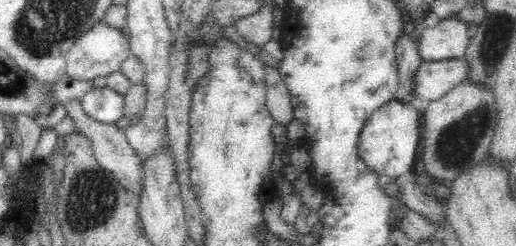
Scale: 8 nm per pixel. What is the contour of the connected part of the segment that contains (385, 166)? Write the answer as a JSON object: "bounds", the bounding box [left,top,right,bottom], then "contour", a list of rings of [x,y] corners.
{"bounds":[357,97,421,179],"contour":[[[395,97],[379,107],[366,120],[362,128],[357,150],[365,164],[378,176],[398,179],[403,173],[414,173],[421,143],[421,117],[416,108]]]}

